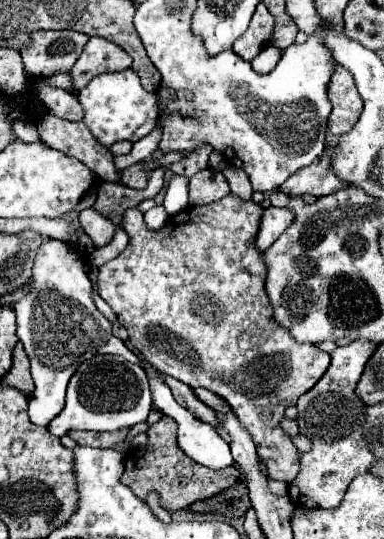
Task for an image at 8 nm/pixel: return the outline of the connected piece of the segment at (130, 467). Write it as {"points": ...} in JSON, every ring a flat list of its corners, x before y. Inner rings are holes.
{"points":[[163,415,155,425,147,431,147,445,143,449,127,451,125,455,125,473,121,477,123,485,131,487,133,493,145,499,149,489,155,489,161,495,161,505,165,509,185,509,199,499,209,499,219,491,227,489,239,479,237,465,229,465,225,469,207,469,191,457,187,457,177,445,177,421]]}

